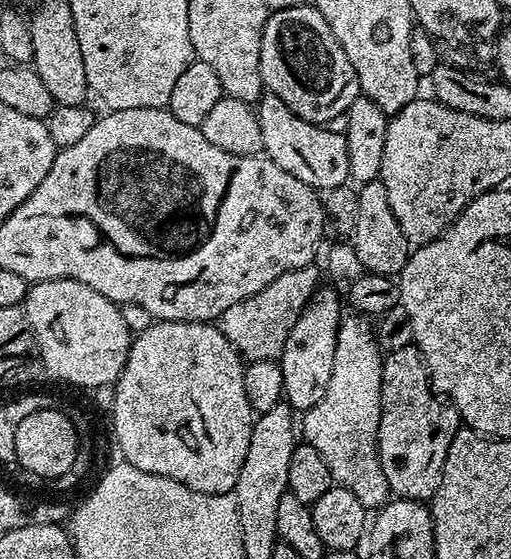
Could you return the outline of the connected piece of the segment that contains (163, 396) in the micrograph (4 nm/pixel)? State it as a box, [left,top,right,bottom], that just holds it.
[114,321,255,495]

